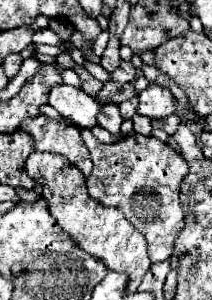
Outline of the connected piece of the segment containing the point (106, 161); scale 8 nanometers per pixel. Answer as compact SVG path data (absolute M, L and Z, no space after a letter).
M81 129L83 141L91 153L93 171L87 177L87 189L91 199L101 205L117 207L123 215L147 237L149 257L153 263L165 261L173 253L173 241L183 229L183 209L179 203L179 189L183 177L189 173L187 161L171 149L167 143L131 133L117 143L99 143L91 129Z

